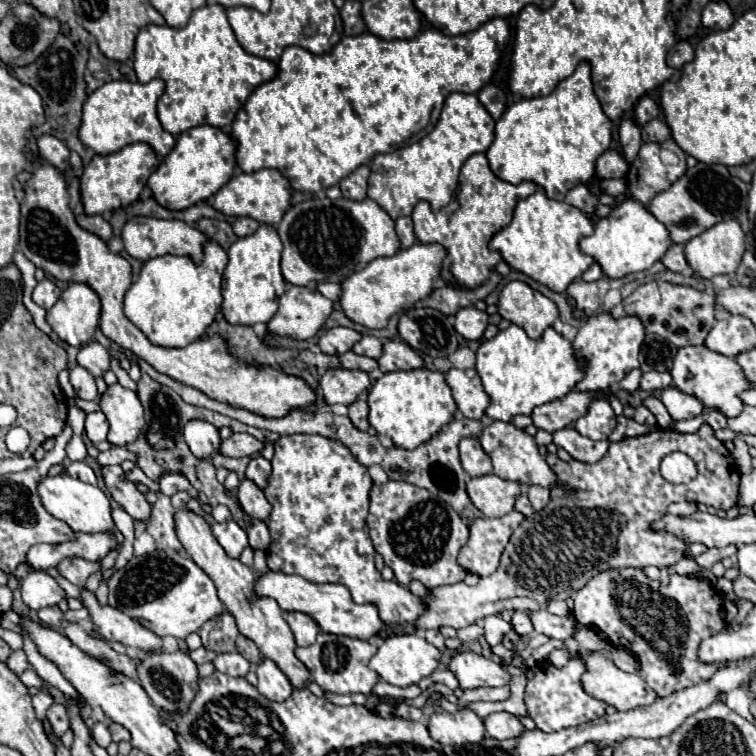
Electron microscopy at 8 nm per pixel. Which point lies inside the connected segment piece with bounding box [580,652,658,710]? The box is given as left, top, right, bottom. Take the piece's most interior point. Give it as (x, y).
(603, 680)

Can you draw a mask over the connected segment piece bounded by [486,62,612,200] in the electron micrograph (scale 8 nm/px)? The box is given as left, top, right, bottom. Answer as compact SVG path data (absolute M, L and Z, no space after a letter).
M580 62L572 76L562 80L552 94L538 98L524 98L512 104L502 118L496 122L496 138L488 148L488 162L492 172L510 182L520 184L530 180L542 186L552 200L564 200L566 192L576 184L588 184L596 178L596 158L610 148L612 142L612 122L604 114L592 86L592 72L588 62Z

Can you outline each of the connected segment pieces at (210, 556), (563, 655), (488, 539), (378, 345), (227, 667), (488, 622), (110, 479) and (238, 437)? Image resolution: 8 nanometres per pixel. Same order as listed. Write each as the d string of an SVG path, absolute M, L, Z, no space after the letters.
M176 510L174 514L174 528L176 528L176 536L180 540L180 544L184 546L184 550L190 554L190 558L214 580L216 590L220 600L224 602L226 610L236 618L238 630L240 634L244 634L246 638L250 638L262 652L264 658L270 658L278 664L278 668L288 676L290 684L294 688L308 688L310 684L310 672L308 668L294 656L294 634L290 630L290 626L284 620L284 612L280 610L280 606L276 604L276 600L272 598L252 598L252 586L254 586L254 574L250 572L248 566L242 566L240 560L236 558L228 558L228 554L224 554L224 548L216 542L210 526L206 524L206 520L188 510Z
M554 650L554 652L548 656L548 662L552 662L554 666L564 666L564 664L570 660L572 652L574 652L574 650Z
M518 510L508 512L502 518L478 518L470 524L470 540L460 550L458 562L478 576L488 576L500 564L500 556L512 536L522 524L524 516Z
M362 336L362 340L356 342L356 346L352 348L352 352L378 360L380 354L382 354L382 342L378 338L374 338L374 336Z
M228 652L228 654L218 654L214 660L212 660L214 668L222 674L228 674L228 676L246 676L246 672L250 670L248 666L248 660L242 658L238 652Z
M486 616L482 622L484 622L484 630L486 630L486 642L490 646L498 644L502 640L502 636L508 634L508 630L510 630L510 624L500 616Z
M104 466L102 470L104 482L110 490L110 494L114 496L114 500L134 518L140 522L148 522L150 514L152 514L152 506L146 502L144 494L136 488L136 484L132 482L122 482L122 468L120 466Z
M232 434L230 438L222 440L220 444L220 454L224 456L234 456L234 458L240 458L240 456L254 456L258 452L262 452L264 444L258 442L254 436L250 434Z

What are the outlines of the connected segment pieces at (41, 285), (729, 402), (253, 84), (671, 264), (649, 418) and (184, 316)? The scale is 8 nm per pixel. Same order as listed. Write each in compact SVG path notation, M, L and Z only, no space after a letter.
M44 278L44 280L38 282L38 286L34 288L32 300L34 300L38 306L42 306L44 310L50 310L50 308L56 304L56 300L60 298L60 294L62 294L62 290L60 290L52 280Z
M704 344L700 346L684 346L674 356L674 366L670 370L674 386L686 394L692 394L704 402L704 406L712 410L722 410L726 416L738 416L742 410L742 402L738 394L742 390L752 388L750 382L744 378L742 368L736 364L734 358L722 356L714 350L708 350Z
M220 4L194 10L184 28L144 26L136 38L134 70L140 82L154 78L166 82L166 90L158 100L158 118L172 136L200 124L228 128L248 96L278 74L272 60L252 56L238 44L228 24L226 8Z
M672 244L666 250L666 254L662 256L662 262L672 272L684 272L688 268L688 262L686 262L686 256L684 256L684 246L682 244Z
M636 406L636 410L634 410L634 420L638 422L638 424L646 424L646 426L656 426L656 418L654 418L654 414L646 408L646 406Z
M204 242L204 258L200 264L194 264L192 258L178 258L178 256L158 256L148 260L142 266L138 280L130 286L124 298L124 314L148 336L150 342L158 346L188 346L190 342L198 340L204 330L214 322L220 306L222 306L222 272L228 264L228 254L218 242Z

